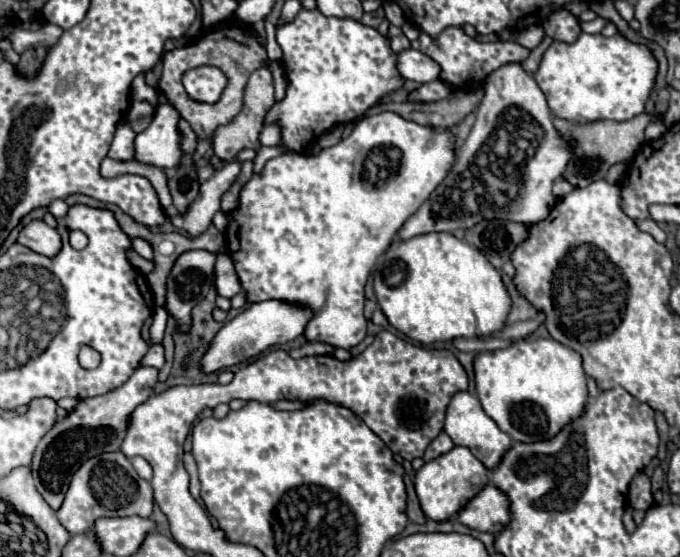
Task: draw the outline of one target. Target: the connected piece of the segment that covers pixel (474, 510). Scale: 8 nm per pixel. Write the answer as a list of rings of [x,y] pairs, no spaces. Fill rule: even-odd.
[[[487,485],[487,489],[483,489],[483,493],[479,493],[479,497],[475,497],[457,519],[471,529],[497,535],[511,519],[509,505],[509,497],[499,487]]]

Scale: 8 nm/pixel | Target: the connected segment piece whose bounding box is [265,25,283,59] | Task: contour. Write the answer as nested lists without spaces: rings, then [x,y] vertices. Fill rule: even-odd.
[[[267,25],[267,37],[265,37],[265,41],[267,41],[267,55],[269,55],[269,59],[281,59],[281,49],[279,49],[279,45],[275,43],[275,35],[273,35],[273,31],[269,31],[269,29],[273,29],[273,27],[269,27]]]

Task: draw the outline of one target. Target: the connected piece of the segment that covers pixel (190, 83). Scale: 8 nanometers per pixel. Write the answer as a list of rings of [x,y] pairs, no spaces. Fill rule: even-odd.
[[[205,65],[183,75],[183,87],[189,89],[189,99],[197,103],[217,103],[221,99],[223,89],[227,87],[227,77],[221,69]]]

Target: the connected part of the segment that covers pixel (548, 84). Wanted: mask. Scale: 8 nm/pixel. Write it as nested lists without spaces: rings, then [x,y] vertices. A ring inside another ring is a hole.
[[[581,33],[573,43],[553,41],[535,71],[535,81],[541,91],[547,91],[547,103],[553,115],[575,125],[603,119],[633,119],[643,113],[645,103],[651,97],[655,77],[657,59],[651,49],[625,39],[621,33],[613,37]]]

